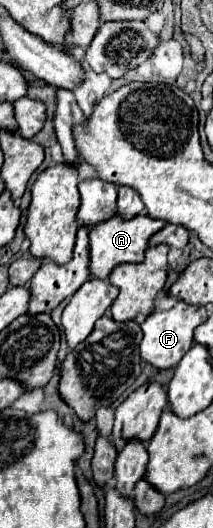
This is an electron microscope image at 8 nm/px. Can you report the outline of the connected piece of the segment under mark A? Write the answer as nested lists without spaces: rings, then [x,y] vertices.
[[[115,214],[109,218],[109,222],[101,222],[101,226],[93,226],[89,234],[89,268],[91,276],[95,278],[107,278],[111,270],[121,262],[141,262],[143,254],[147,250],[149,238],[159,232],[167,222],[147,218],[143,214],[137,214],[135,218],[121,218],[121,214]]]

